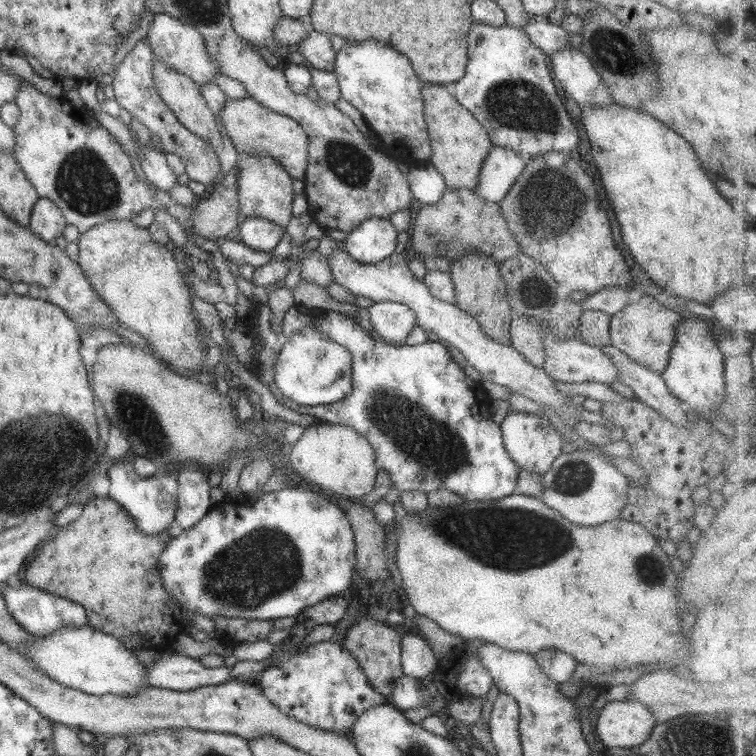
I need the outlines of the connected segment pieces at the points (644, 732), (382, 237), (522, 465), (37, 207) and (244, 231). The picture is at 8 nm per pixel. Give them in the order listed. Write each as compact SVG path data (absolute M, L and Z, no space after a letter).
M625 698L623 701L611 699L605 704L592 728L597 743L614 752L643 744L655 724L651 711L645 705Z
M373 217L347 233L341 246L358 263L375 265L393 253L397 234L388 219Z
M520 411L512 412L505 416L499 428L503 438L503 448L509 454L509 458L519 466L518 470L527 470L541 475L545 470L549 470L553 460L561 454L562 436L554 424L538 415Z
M38 198L31 208L27 228L43 242L53 245L56 238L63 236L65 226L65 219L57 206L49 199Z
M245 218L239 226L237 240L250 249L271 252L283 236L283 227L264 218Z

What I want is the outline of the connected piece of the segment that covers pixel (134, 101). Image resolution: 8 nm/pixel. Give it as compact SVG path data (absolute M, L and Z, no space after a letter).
M141 38L116 66L112 76L114 100L119 107L125 108L129 112L131 118L136 118L145 128L149 129L149 132L159 137L164 153L179 157L184 164L184 172L187 174L188 180L199 182L201 185L208 185L216 174L221 172L216 153L209 142L202 140L197 134L189 132L159 98L153 87L151 73L151 62L153 60L154 57L146 39Z

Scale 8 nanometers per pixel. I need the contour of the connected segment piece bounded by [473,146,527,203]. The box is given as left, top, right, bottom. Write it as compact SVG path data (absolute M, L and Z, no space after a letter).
M491 147L481 165L474 193L489 202L499 203L526 164L514 151Z

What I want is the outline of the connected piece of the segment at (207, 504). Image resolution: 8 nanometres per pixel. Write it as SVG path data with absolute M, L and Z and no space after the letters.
M183 470L176 477L176 509L172 530L183 531L197 524L212 508L208 477L201 472Z

